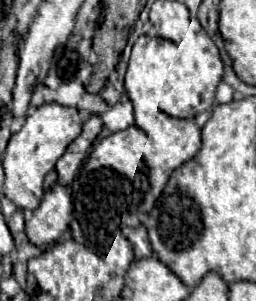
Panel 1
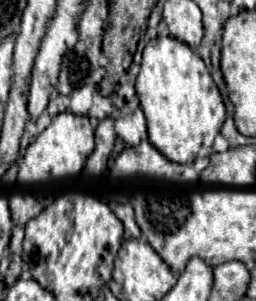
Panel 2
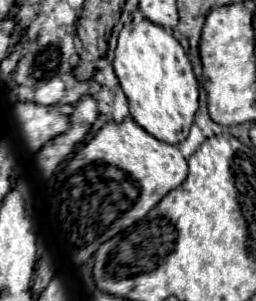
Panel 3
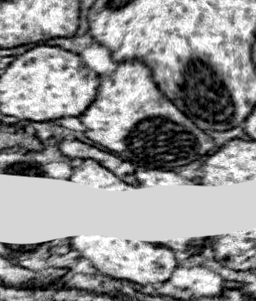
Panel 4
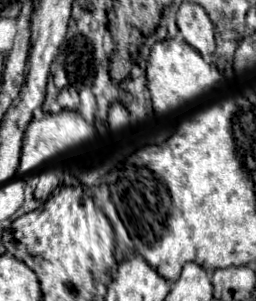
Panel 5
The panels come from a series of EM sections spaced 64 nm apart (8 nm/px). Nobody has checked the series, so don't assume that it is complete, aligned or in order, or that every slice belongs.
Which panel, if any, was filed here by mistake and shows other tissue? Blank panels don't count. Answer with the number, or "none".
none

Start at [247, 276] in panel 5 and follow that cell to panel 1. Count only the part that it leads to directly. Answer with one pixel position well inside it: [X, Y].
[248, 299]

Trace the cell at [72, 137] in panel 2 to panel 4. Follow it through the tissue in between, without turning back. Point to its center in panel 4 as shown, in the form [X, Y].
[115, 251]

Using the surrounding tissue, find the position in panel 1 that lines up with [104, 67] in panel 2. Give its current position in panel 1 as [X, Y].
[95, 62]

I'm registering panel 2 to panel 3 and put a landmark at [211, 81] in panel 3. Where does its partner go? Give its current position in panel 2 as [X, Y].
[236, 95]

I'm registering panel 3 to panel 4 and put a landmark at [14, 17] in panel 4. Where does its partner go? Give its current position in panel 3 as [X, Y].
[233, 58]

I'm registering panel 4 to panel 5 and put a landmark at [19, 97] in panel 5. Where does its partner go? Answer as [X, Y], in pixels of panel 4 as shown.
[65, 286]

